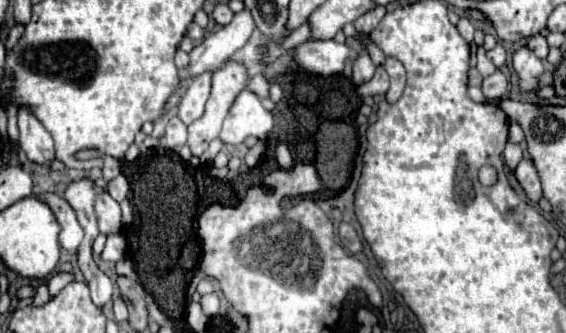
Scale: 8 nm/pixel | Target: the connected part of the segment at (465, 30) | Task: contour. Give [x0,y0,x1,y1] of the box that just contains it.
[456,17,474,43]

